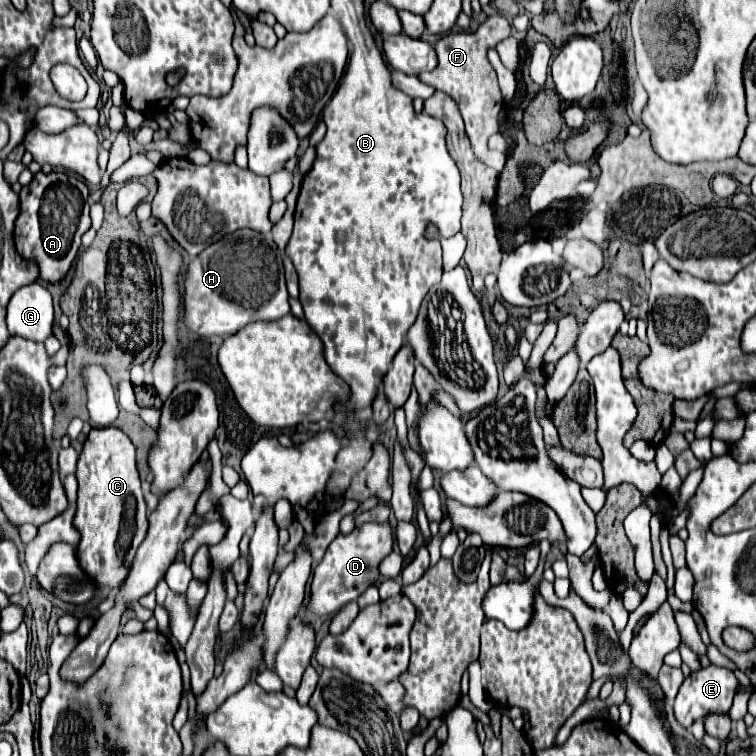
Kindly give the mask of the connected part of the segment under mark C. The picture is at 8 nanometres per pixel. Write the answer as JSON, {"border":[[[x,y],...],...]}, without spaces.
{"border":[[[117,427],[93,429],[79,455],[75,475],[79,481],[79,497],[73,525],[81,535],[77,559],[81,569],[95,581],[97,591],[105,587],[115,591],[125,581],[133,555],[148,529],[148,509],[135,467],[135,447],[131,439]]]}

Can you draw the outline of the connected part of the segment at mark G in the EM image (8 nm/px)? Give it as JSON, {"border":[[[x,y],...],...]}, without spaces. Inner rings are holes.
{"border":[[[31,283],[13,293],[7,305],[7,327],[11,335],[43,343],[51,335],[51,325],[53,303],[43,285]]]}

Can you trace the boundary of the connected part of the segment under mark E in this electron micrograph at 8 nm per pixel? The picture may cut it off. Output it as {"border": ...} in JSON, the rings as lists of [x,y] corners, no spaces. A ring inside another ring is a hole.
{"border":[[[715,665],[699,669],[699,671],[691,673],[683,681],[683,685],[679,689],[679,695],[675,697],[675,707],[673,707],[675,719],[683,727],[689,729],[695,719],[703,719],[711,711],[715,711],[715,713],[727,713],[737,691],[739,691],[739,681],[737,681],[737,677],[735,677],[735,673],[731,669],[723,669],[723,667],[715,667]]]}

